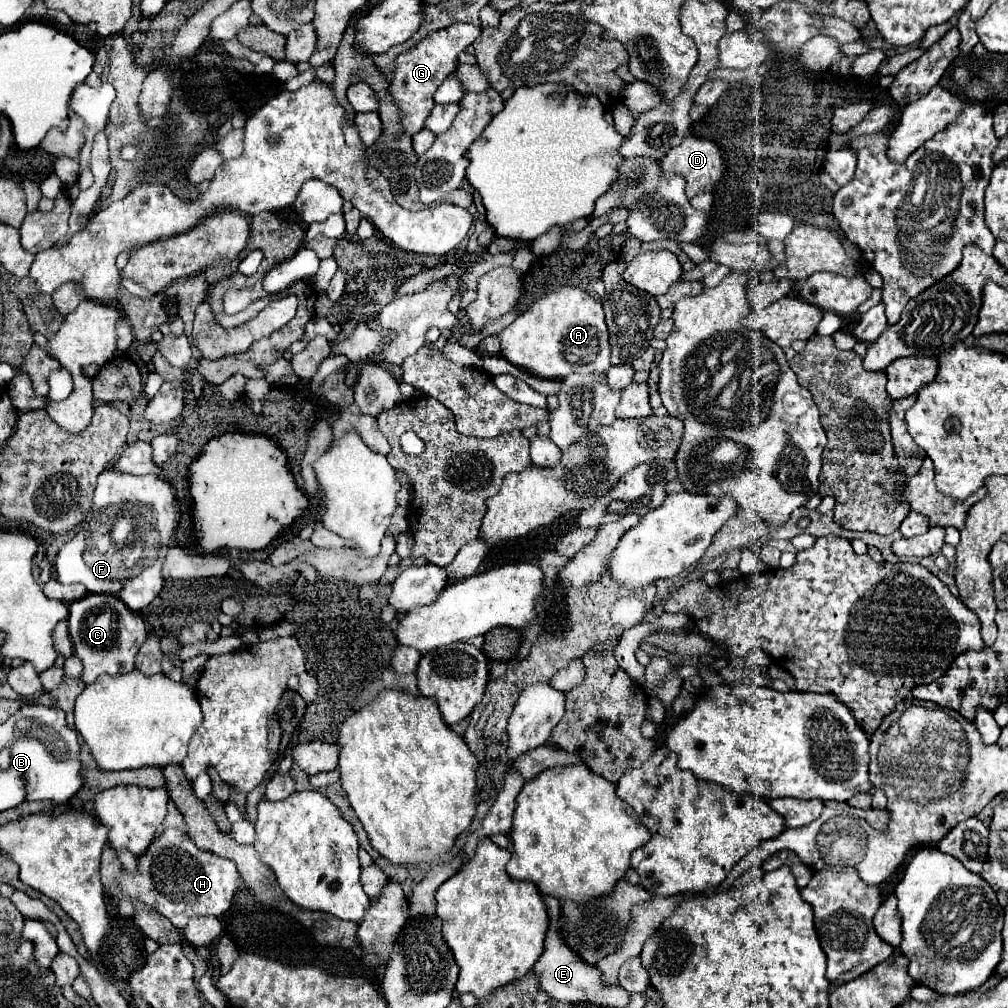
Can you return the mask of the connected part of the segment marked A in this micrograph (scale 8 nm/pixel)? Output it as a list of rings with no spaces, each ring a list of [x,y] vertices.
[[[563,286],[539,298],[499,332],[501,356],[515,366],[527,368],[539,378],[563,380],[569,374],[591,374],[609,370],[609,332],[601,302],[587,292]]]

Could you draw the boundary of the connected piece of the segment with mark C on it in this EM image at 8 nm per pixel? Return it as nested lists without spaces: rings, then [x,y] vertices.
[[[87,594],[81,600],[69,604],[69,636],[75,656],[83,662],[81,680],[85,684],[95,682],[101,674],[127,674],[135,668],[135,654],[145,642],[143,618],[129,610],[121,600],[111,594]]]

